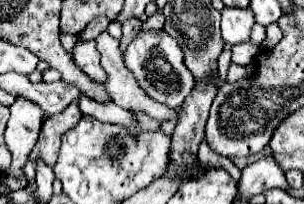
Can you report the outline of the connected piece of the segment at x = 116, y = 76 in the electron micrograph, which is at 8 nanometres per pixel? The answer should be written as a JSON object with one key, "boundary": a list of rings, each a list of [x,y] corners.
{"boundary":[[[103,31],[97,39],[97,49],[101,53],[101,65],[107,73],[105,89],[111,93],[111,101],[123,109],[133,111],[145,111],[147,115],[155,117],[157,121],[177,117],[175,111],[171,111],[167,105],[161,105],[147,97],[143,89],[137,85],[133,73],[123,65],[123,57],[119,51],[119,41],[113,39],[107,31]]]}

